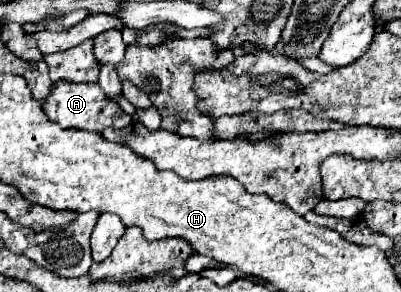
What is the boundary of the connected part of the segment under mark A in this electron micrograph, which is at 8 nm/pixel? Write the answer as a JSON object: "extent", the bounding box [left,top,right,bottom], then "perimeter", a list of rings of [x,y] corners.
{"extent":[42,80,132,132],"perimeter":[[[60,80],[52,86],[50,96],[46,96],[42,102],[44,114],[62,128],[82,128],[92,132],[102,132],[104,128],[124,128],[132,122],[132,118],[112,100],[104,100],[104,92],[98,84],[72,84],[66,80]]]}

